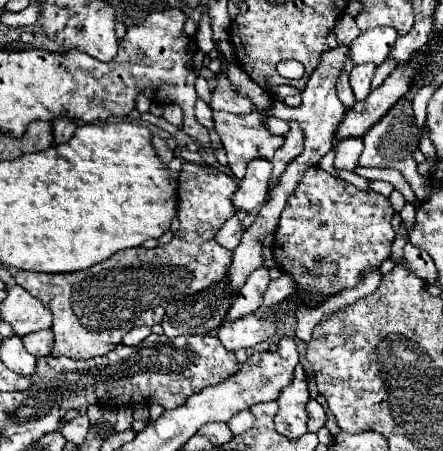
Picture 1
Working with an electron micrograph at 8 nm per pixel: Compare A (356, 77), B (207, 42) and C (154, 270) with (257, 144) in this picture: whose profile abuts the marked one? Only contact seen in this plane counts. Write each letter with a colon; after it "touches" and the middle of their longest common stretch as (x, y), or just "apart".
A: apart
B: apart
C: touches (232, 175)

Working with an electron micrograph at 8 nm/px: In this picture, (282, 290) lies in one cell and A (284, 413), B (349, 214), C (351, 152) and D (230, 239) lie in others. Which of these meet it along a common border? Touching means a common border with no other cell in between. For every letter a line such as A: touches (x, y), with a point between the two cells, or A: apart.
A: apart
B: touches (293, 292)
C: apart
D: apart

